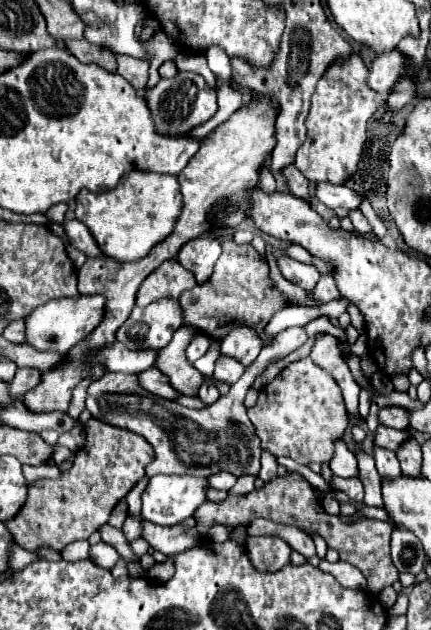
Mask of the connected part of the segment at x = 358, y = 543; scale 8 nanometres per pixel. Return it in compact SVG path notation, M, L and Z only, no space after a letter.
M288 471L286 475L264 483L262 489L252 489L248 495L228 495L228 499L220 503L206 501L206 505L202 505L194 517L198 521L198 529L202 529L202 535L206 535L212 525L226 525L228 529L248 527L256 517L264 517L282 525L294 525L308 535L320 535L330 549L338 551L342 561L358 567L374 593L380 593L384 587L398 581L398 571L390 561L392 525L376 519L360 519L352 525L342 523L338 517L332 517L322 509L318 497L314 495L314 487L298 473Z

